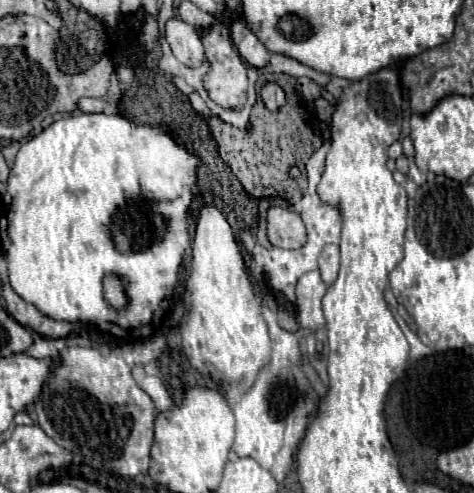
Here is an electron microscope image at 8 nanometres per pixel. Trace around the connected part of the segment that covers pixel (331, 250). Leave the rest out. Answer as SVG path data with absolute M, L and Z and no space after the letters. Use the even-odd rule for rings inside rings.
M327 245L319 255L319 271L325 285L331 285L339 273L339 245Z

